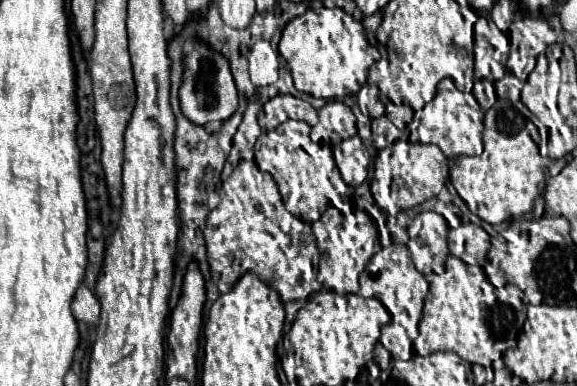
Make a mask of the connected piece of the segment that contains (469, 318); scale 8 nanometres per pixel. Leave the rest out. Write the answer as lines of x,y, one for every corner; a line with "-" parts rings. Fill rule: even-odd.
448,256
446,270
442,274
432,272
426,280
430,282
430,292
424,300
420,334
413,340
413,349
418,355
428,356
438,350
450,350
470,364
488,368
494,360
502,358
508,348
516,346
516,338
526,320
526,304
517,286
506,284
496,288
482,267
464,264
456,256
-
508,332
514,342
508,338
510,342
506,346

